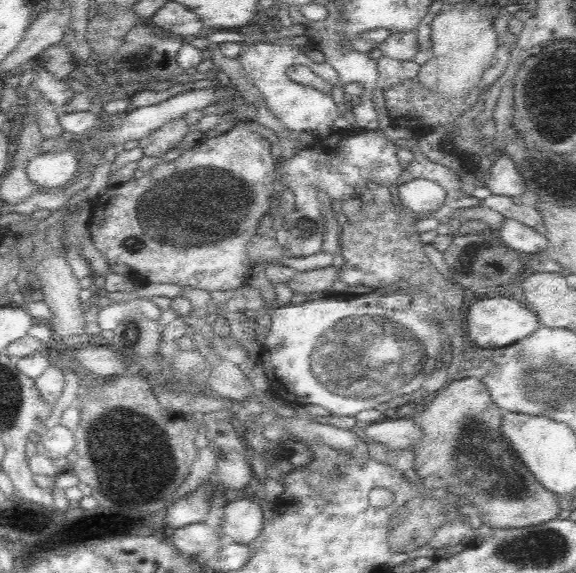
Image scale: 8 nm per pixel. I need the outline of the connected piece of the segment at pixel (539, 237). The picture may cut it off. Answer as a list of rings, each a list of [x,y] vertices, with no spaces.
[[[506,218],[505,223],[495,233],[503,244],[525,256],[542,252],[548,246],[545,235],[513,218]]]

